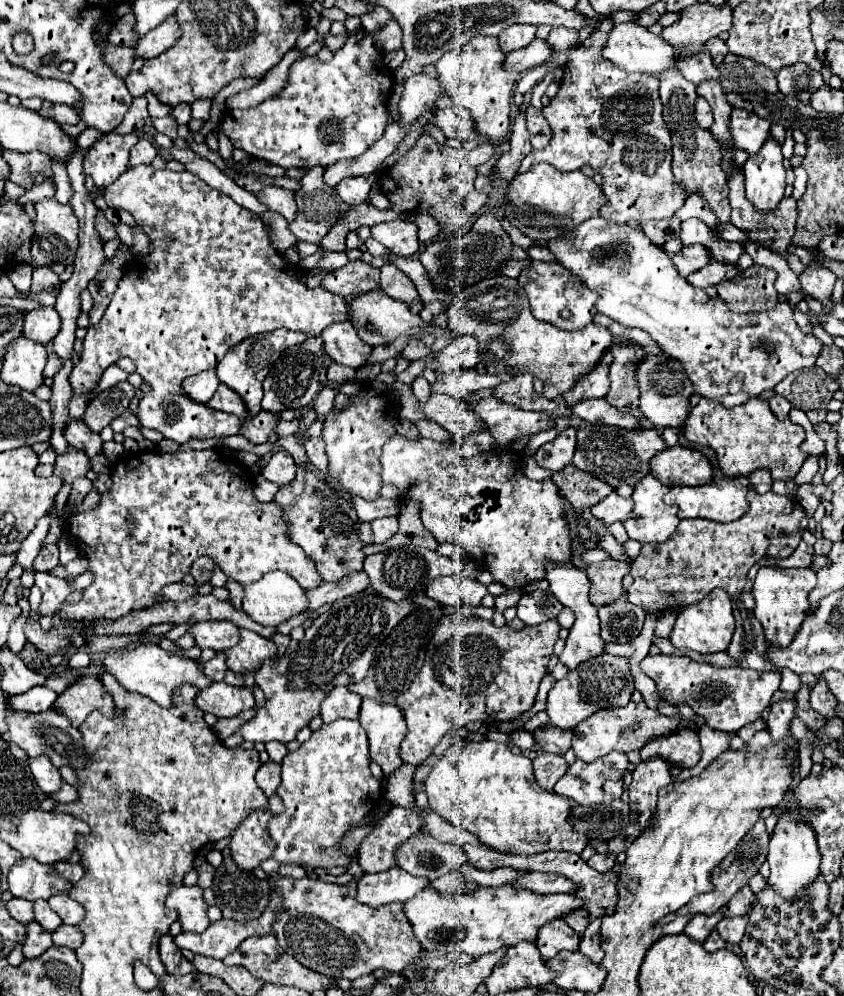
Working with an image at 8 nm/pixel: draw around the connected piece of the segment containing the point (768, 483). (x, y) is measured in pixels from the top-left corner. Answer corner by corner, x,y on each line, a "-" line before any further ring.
766,468
754,470
754,472
748,476
748,480
750,480
750,484
752,484
760,494
764,494
764,492
768,492
768,490
772,488
772,476
770,476
770,470
766,470

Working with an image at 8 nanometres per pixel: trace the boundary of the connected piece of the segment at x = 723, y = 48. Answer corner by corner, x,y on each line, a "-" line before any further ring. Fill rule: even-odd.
720,38
708,40
708,42
704,44
704,48
706,48
706,52
712,56
712,62
714,62
716,66
718,66
718,64
724,60
724,56
728,54
728,46
726,46
726,42
720,40

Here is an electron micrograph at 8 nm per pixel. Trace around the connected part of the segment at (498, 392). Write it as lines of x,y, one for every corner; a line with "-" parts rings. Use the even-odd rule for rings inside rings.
528,374
514,376
510,382
498,384
494,388
494,396
498,400
516,404
518,408
524,408
524,410
548,410
548,412
554,412
558,416
570,416
572,414
568,406
556,406
552,400
538,396
532,388
532,382
534,382
534,378

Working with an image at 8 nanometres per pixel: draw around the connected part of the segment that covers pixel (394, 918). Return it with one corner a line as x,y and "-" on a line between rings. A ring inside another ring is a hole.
280,878
274,880
274,884
284,892
284,904
276,918
274,934
278,944
308,970
348,980
372,974
376,968
402,972
422,950
400,904
384,904
378,908
364,906
356,900
354,882
338,886
316,878

